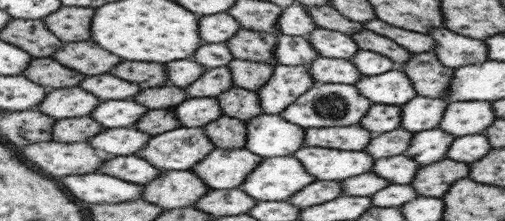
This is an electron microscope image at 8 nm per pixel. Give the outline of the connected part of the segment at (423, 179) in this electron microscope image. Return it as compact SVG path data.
M445 157L431 164L419 165L409 185L418 195L439 198L444 196L453 182L467 177L468 172L468 164Z

